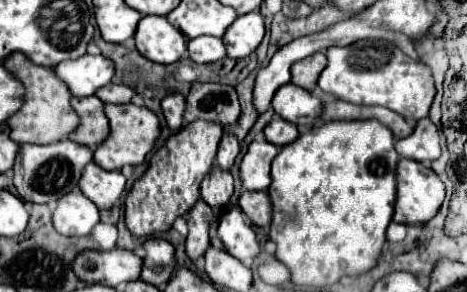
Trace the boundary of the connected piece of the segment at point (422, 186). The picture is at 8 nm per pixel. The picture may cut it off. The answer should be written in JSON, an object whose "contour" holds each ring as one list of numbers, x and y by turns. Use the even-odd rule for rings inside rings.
{"contour":[[400,158,396,168,394,222,420,224,436,216,444,200,444,184,434,170,416,160]]}

